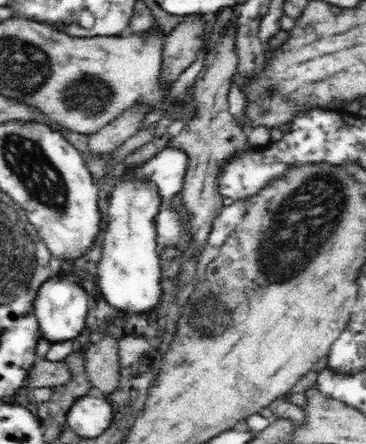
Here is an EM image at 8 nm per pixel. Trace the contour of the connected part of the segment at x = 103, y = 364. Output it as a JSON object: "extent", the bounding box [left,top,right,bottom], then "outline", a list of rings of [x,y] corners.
{"extent":[84,334,121,396],"outline":[[[106,334],[84,351],[86,359],[84,369],[88,381],[104,396],[118,389],[121,371],[119,344],[120,342],[114,336]]]}

